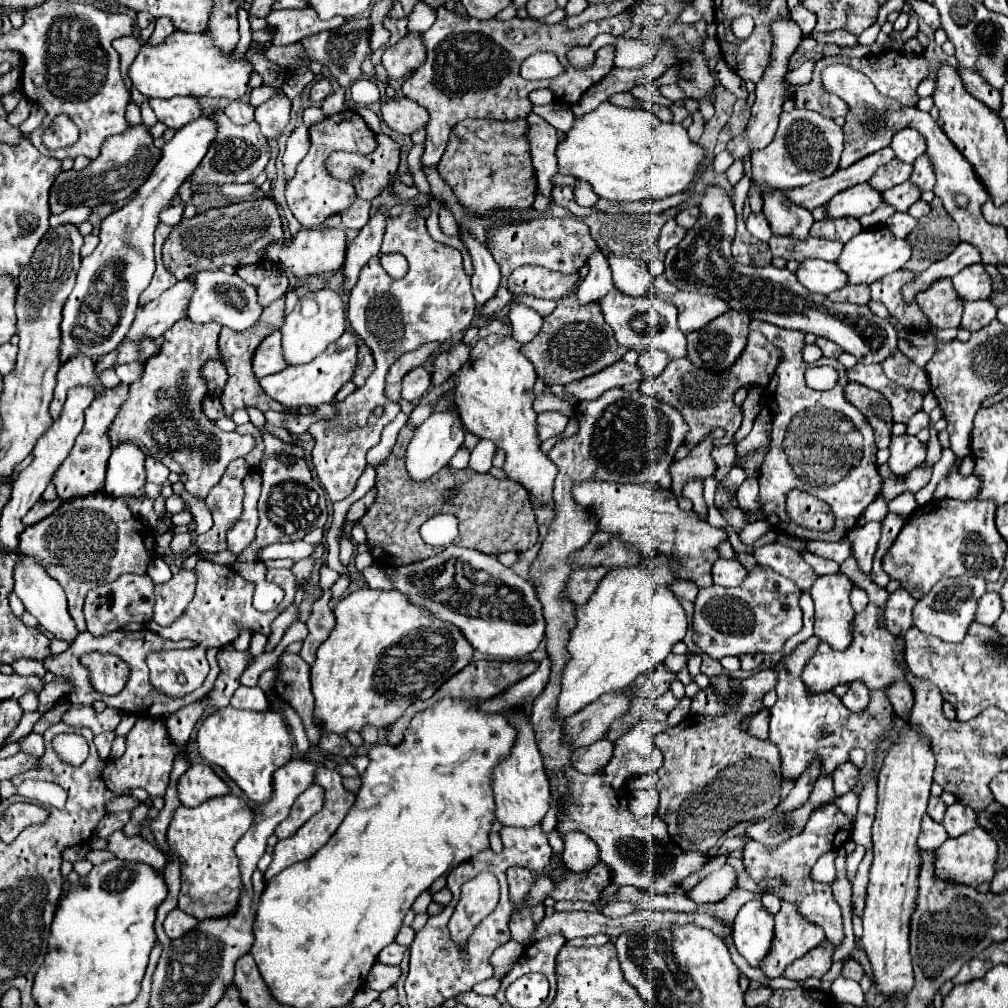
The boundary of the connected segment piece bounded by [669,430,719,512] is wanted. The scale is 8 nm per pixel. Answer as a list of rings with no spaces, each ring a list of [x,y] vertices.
[[[715,430],[713,434],[709,434],[709,438],[705,438],[705,442],[701,442],[699,446],[693,448],[693,452],[689,452],[689,456],[685,456],[683,460],[679,462],[673,462],[669,466],[669,472],[671,472],[671,490],[673,494],[677,496],[679,500],[679,506],[689,512],[691,510],[691,502],[681,494],[683,492],[683,486],[689,482],[689,480],[697,480],[697,478],[707,478],[707,476],[713,476],[717,466],[711,458],[711,450],[713,450],[713,438],[719,436],[719,430]]]

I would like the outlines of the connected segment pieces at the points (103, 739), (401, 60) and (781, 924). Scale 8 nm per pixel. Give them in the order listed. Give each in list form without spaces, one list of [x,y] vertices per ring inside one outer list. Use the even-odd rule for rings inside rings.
[[[107,732],[107,734],[95,736],[95,746],[97,746],[97,752],[99,752],[99,758],[101,758],[101,760],[107,760],[107,758],[109,758],[113,738],[115,738],[115,732]]]
[[[407,34],[399,44],[383,52],[381,64],[385,66],[389,78],[409,76],[425,60],[425,46],[421,46],[421,34]]]
[[[781,902],[781,912],[775,916],[771,950],[761,960],[759,968],[767,978],[783,976],[785,968],[791,962],[805,956],[823,940],[825,940],[825,934],[819,926],[805,922],[805,918],[801,918],[797,914],[797,908],[789,906],[789,902]]]

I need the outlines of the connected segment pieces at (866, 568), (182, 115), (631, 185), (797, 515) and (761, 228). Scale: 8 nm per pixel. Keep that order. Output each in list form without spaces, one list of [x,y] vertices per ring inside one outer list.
[[[867,522],[861,530],[851,528],[845,538],[851,542],[853,558],[857,560],[857,566],[863,574],[871,572],[871,562],[873,554],[877,550],[877,538],[881,536],[881,522]]]
[[[175,96],[175,98],[167,98],[167,100],[151,98],[149,106],[153,108],[157,120],[173,130],[179,130],[187,122],[201,116],[201,106],[199,106],[197,98],[185,98],[185,96]]]
[[[611,102],[601,104],[597,110],[583,114],[573,120],[571,130],[559,140],[555,148],[557,156],[557,172],[573,176],[575,180],[583,180],[591,184],[593,192],[605,200],[617,202],[633,202],[645,198],[667,198],[679,194],[693,186],[695,172],[705,158],[705,152],[699,144],[693,144],[687,136],[687,130],[681,124],[665,124],[655,114],[647,110],[627,110],[613,106]]]
[[[791,490],[787,494],[785,504],[793,522],[799,522],[805,528],[823,530],[823,532],[833,528],[833,512],[827,508],[825,502],[817,500],[815,496],[809,496],[807,492],[801,492],[801,490]]]
[[[751,212],[751,214],[749,214],[749,218],[747,218],[747,230],[749,230],[755,238],[759,238],[759,240],[763,240],[763,242],[767,242],[767,240],[771,238],[771,228],[769,228],[769,222],[767,222],[767,218],[763,216],[763,212]]]

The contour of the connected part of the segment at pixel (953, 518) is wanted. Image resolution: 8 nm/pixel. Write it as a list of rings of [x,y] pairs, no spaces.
[[[931,500],[917,508],[897,540],[883,556],[883,570],[891,580],[899,580],[915,600],[923,598],[931,586],[949,576],[979,576],[987,582],[997,582],[1003,570],[1007,542],[995,528],[995,502],[977,500]]]

